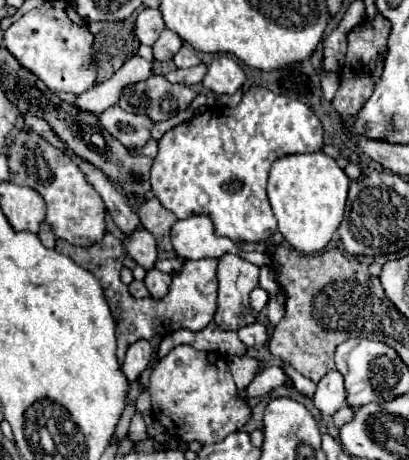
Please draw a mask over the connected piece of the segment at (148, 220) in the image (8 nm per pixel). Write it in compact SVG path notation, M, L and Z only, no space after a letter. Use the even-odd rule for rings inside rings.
M150 196L136 212L140 216L142 226L152 232L152 236L156 238L156 246L162 252L170 252L172 244L170 244L170 228L172 224L178 220L170 210L166 210L158 198Z

